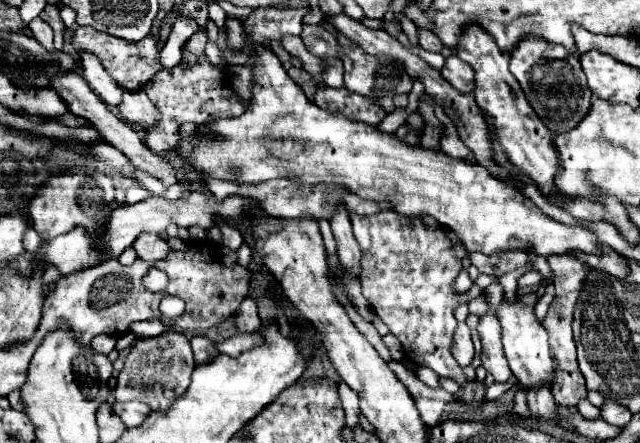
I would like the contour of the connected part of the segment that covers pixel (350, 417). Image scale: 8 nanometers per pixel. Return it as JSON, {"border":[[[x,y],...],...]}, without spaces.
{"border":[[[338,381],[338,395],[342,401],[342,407],[346,411],[346,421],[352,421],[354,425],[358,425],[358,403],[356,403],[356,391],[352,391],[344,381]]]}

